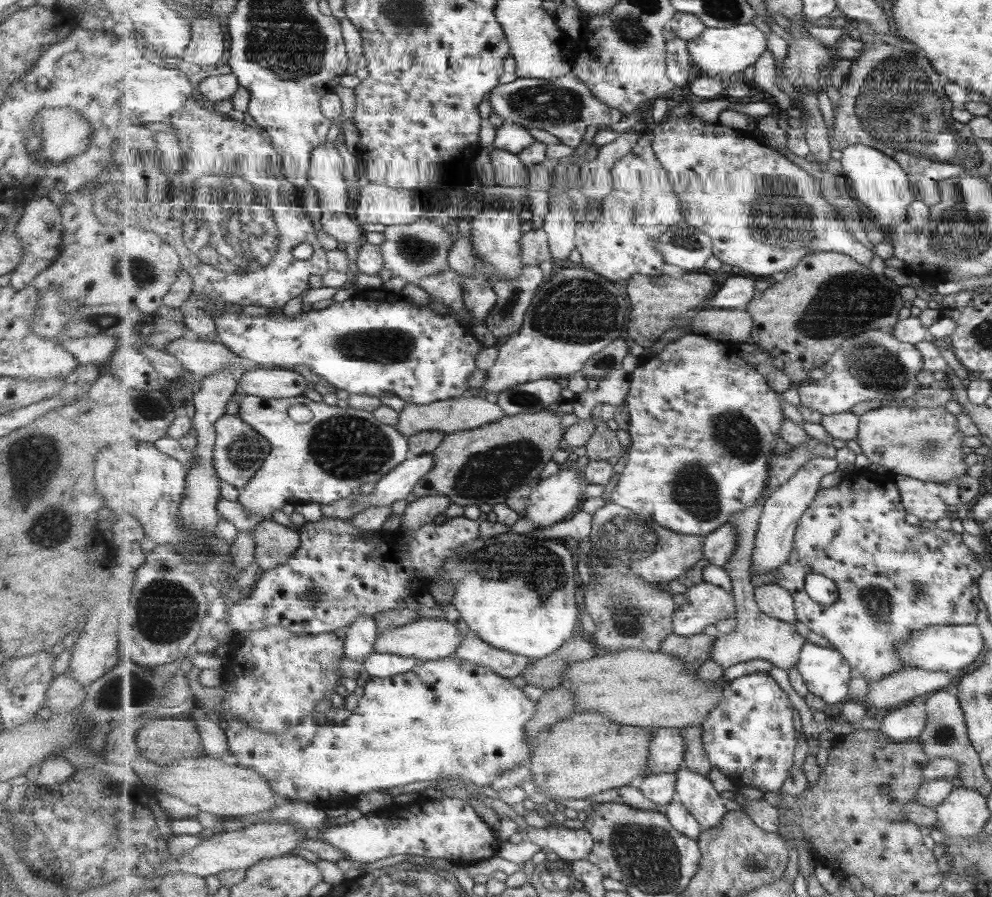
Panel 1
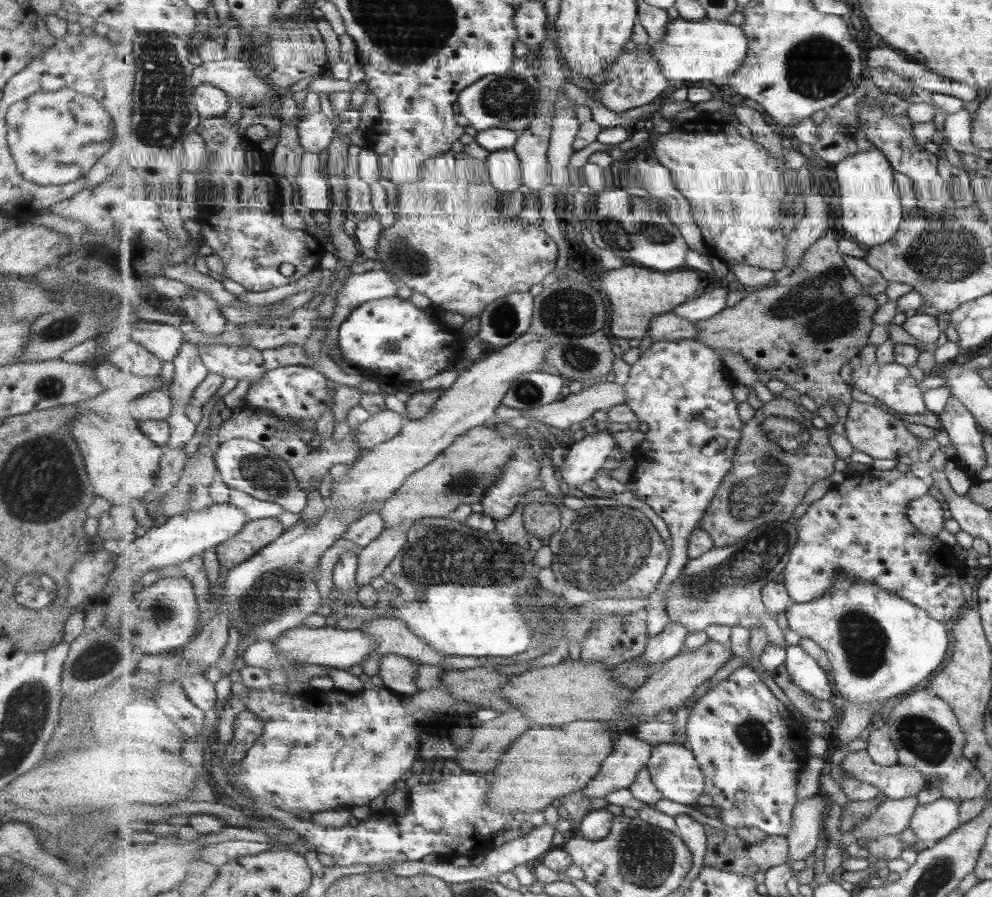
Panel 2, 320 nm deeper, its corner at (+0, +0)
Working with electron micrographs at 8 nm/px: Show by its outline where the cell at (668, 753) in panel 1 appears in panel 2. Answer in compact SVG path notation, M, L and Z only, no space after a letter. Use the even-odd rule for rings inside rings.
M632 731L618 736L614 747L613 754L603 762L601 772L584 788L588 797L606 798L617 790L628 789L653 756L653 746Z

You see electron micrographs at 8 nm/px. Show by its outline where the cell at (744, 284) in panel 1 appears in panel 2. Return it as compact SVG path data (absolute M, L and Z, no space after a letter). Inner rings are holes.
M731 286L723 288L715 288L711 292L701 297L692 298L691 300L680 304L674 311L681 318L686 318L691 322L707 320L708 318L717 316L721 311L725 311L727 307L727 296L732 291Z

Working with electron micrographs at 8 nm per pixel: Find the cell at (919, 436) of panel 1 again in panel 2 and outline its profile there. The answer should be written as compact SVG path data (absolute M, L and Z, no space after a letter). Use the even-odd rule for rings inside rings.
M854 400L848 406L846 418L846 437L850 443L861 452L865 452L873 459L887 458L897 459L899 456L908 454L912 456L920 451L921 438L917 438L907 430L906 422L888 414L885 409L877 405L858 402Z

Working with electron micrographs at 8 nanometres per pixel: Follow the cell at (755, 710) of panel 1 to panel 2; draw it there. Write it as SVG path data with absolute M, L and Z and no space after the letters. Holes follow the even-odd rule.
M749 666L732 672L729 680L710 688L696 701L690 710L686 731L689 747L705 775L704 793L711 796L711 806L720 812L719 819L737 830L753 826L768 836L787 837L798 803L799 774L810 758L807 747L810 733L775 697L763 677Z

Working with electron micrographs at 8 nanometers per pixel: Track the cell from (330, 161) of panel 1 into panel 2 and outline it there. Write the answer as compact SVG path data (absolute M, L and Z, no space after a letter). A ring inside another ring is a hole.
M321 111L305 115L298 125L300 145L311 154L327 152L335 134L335 119L325 116Z

